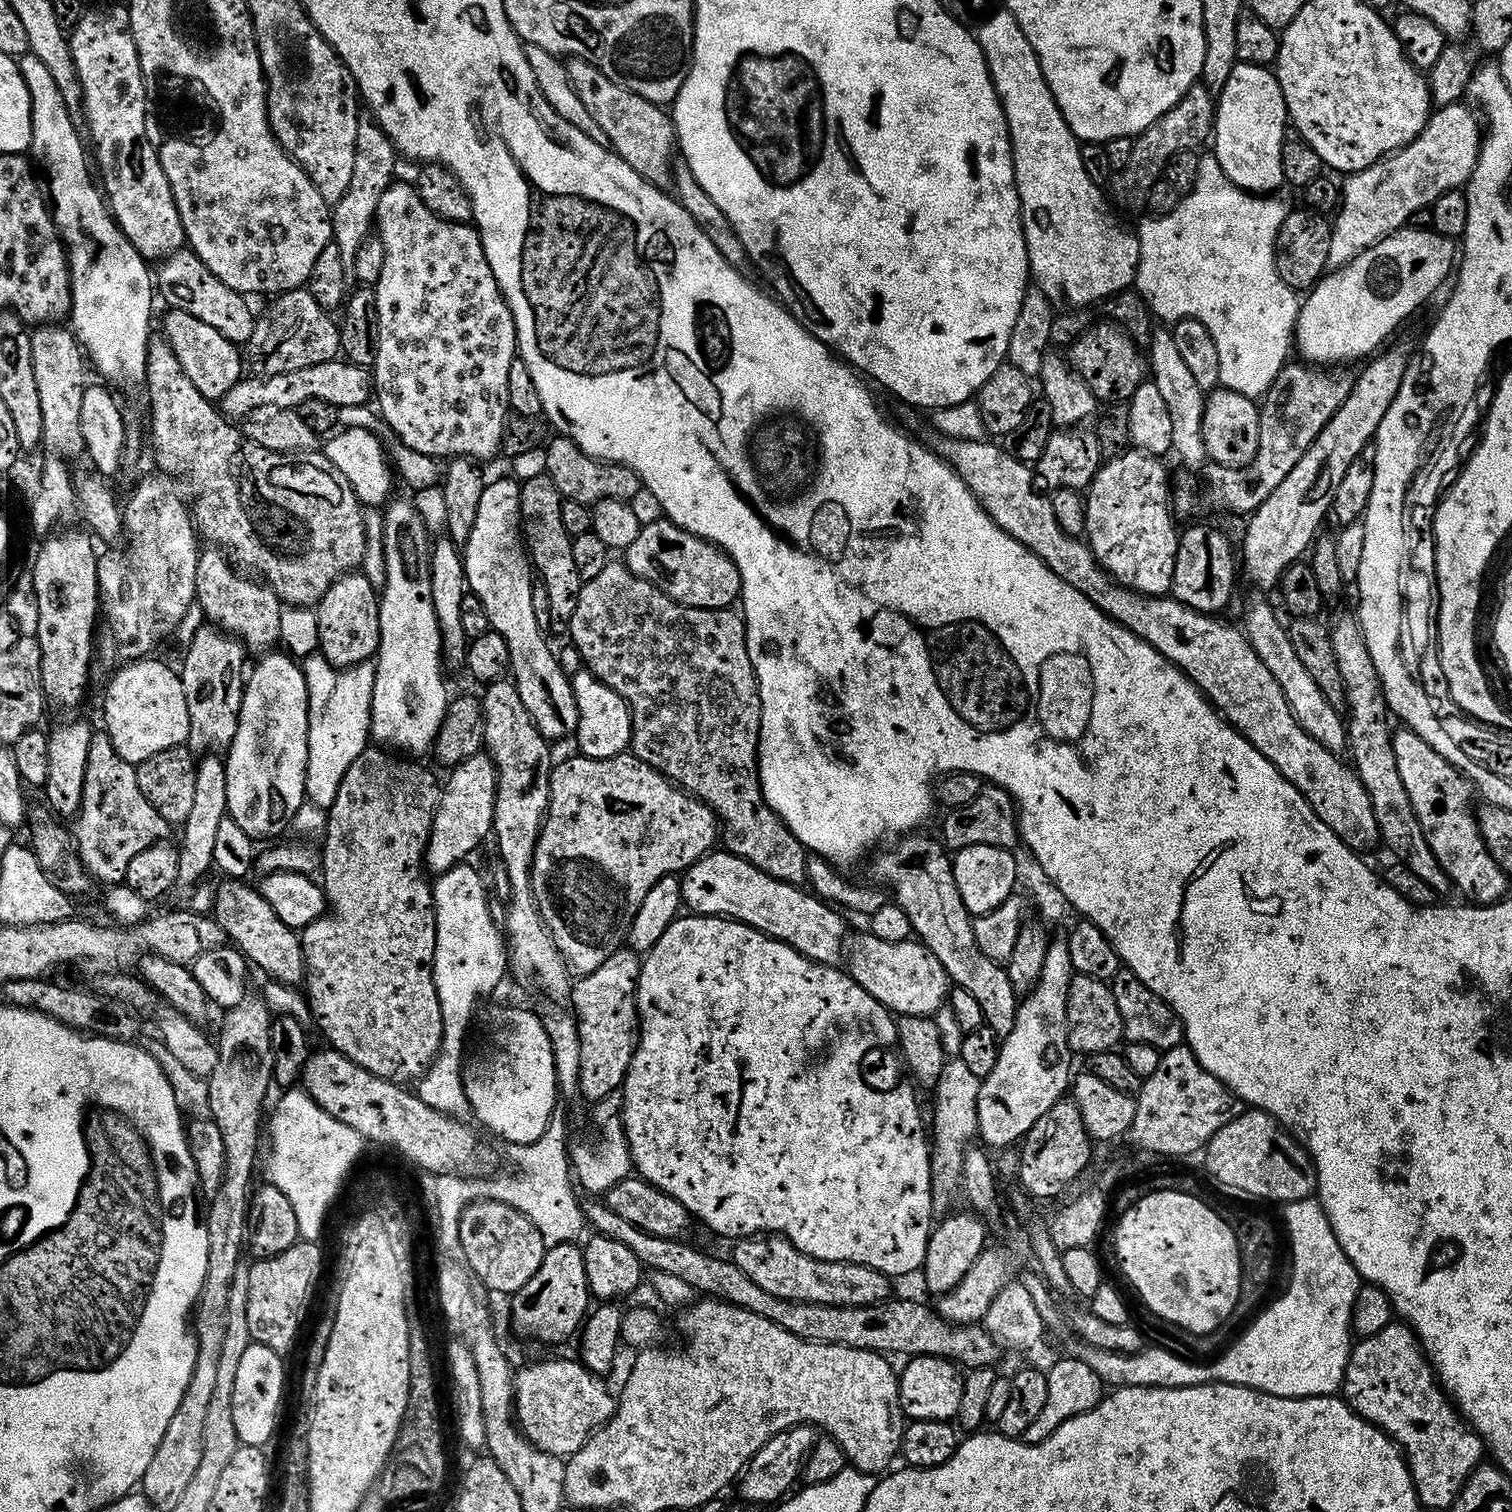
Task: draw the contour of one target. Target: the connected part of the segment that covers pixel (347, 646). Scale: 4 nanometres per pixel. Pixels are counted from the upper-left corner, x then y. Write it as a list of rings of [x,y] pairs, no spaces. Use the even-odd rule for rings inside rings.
[[[352,570],[341,575],[326,594],[326,598],[320,601],[318,605],[318,648],[335,668],[355,668],[358,664],[369,663],[377,655],[380,647],[380,598],[381,593],[378,591],[377,585],[376,588],[372,585],[371,578]]]

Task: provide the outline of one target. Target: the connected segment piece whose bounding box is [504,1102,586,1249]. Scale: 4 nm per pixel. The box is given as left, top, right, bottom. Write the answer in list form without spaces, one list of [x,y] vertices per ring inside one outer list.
[[[558,1102],[551,1115],[550,1126],[546,1134],[533,1144],[508,1142],[504,1152],[510,1158],[518,1160],[518,1170],[522,1170],[522,1182],[528,1182],[528,1210],[524,1214],[530,1217],[539,1233],[543,1244],[549,1248],[559,1248],[573,1243],[586,1228],[583,1205],[578,1204],[574,1194],[574,1174],[569,1158],[568,1145],[568,1110],[564,1103]]]

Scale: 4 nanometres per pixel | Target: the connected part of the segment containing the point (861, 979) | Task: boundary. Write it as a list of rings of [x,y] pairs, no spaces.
[[[849,930],[840,940],[840,956],[836,956],[836,966],[845,966],[852,980],[858,982],[866,990],[875,1003],[880,1003],[887,1011],[899,1017],[935,1017],[947,1005],[952,992],[952,983],[947,970],[940,960],[927,947],[916,940],[890,941],[880,939],[872,933],[861,930]]]

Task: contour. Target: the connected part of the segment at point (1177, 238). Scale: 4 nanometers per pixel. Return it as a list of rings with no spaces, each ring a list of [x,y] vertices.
[[[1214,154],[1200,156],[1200,169],[1198,170],[1198,182],[1193,186],[1192,191],[1187,193],[1181,199],[1180,205],[1169,216],[1157,216],[1148,218],[1141,228],[1138,228],[1138,239],[1140,242],[1140,267],[1138,269],[1138,292],[1141,297],[1152,300],[1176,300],[1176,308],[1185,317],[1195,318],[1204,325],[1204,328],[1212,336],[1214,344],[1218,348],[1218,354],[1221,355],[1221,378],[1225,389],[1237,392],[1247,396],[1249,400],[1259,401],[1259,396],[1264,396],[1276,384],[1276,379],[1280,376],[1280,371],[1284,368],[1284,363],[1288,360],[1288,351],[1293,351],[1294,337],[1296,335],[1296,325],[1300,322],[1300,310],[1302,300],[1297,289],[1291,288],[1285,280],[1282,279],[1281,273],[1276,272],[1272,263],[1278,256],[1278,241],[1281,239],[1284,222],[1288,219],[1289,209],[1284,209],[1284,204],[1280,198],[1261,198],[1256,194],[1249,194],[1242,188],[1237,188],[1232,180],[1222,170],[1218,158]]]

